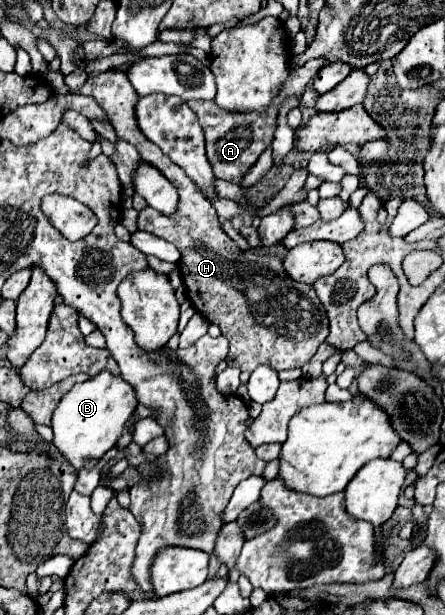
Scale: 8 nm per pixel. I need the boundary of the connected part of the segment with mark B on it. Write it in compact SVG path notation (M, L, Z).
M100 372L82 384L74 384L70 392L62 396L52 414L52 444L74 468L82 468L84 462L102 458L110 448L114 448L136 406L138 402L128 382L110 372Z

